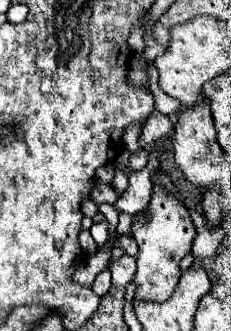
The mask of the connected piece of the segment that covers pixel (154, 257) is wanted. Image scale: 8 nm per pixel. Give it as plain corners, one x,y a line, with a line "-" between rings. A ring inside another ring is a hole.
155,184
153,194
149,200
149,206
143,212
145,220
135,222
131,226
131,236
135,238
139,246
139,256
137,256
137,274
133,282
139,286
135,298
141,300
167,300
171,298
179,276
181,268
179,262
185,254
189,254
193,238
195,238
195,226
189,216
189,210
163,186

